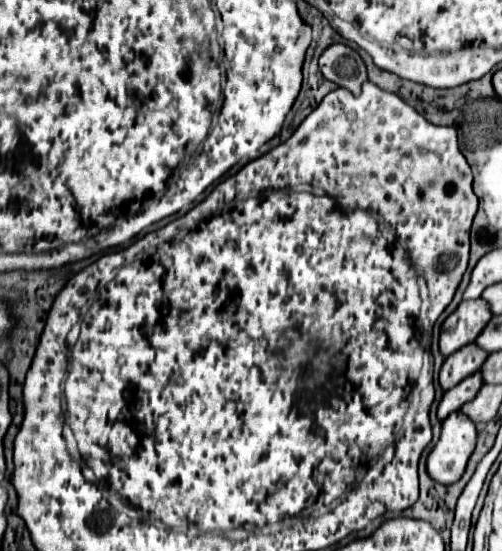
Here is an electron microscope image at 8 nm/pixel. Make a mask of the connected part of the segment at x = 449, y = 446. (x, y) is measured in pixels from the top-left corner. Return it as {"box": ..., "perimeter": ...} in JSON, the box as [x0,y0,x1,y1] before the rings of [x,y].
{"box":[427,412,475,484],"perimeter":[[[461,412],[443,420],[441,438],[427,456],[427,472],[441,484],[453,484],[465,472],[467,460],[475,450],[475,424]]]}

